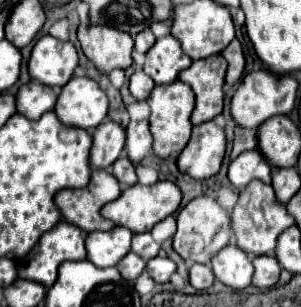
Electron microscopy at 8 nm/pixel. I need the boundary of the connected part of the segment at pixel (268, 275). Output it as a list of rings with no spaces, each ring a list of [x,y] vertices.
[[[256,256],[254,258],[254,280],[258,288],[272,288],[280,278],[280,264],[274,256]]]

